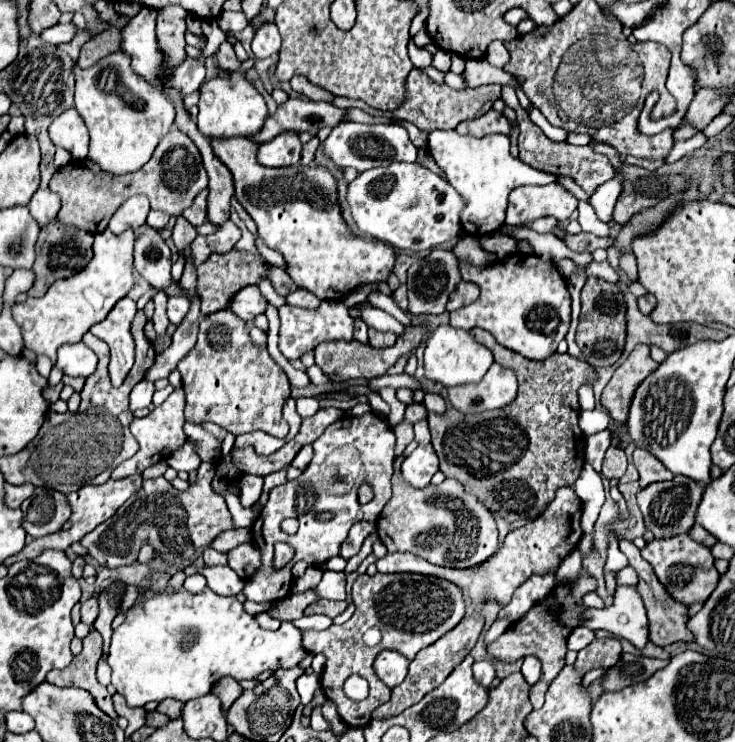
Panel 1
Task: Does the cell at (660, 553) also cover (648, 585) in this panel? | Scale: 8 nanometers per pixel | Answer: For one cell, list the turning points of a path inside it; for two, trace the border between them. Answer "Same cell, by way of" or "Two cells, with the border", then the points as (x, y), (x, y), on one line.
Two cells, with the border (641, 550), (642, 557), (652, 565), (658, 581), (668, 590), (670, 597), (674, 601), (688, 606)

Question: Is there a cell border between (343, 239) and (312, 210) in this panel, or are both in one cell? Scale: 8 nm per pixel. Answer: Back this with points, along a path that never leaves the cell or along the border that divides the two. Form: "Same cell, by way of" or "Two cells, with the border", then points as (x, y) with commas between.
Same cell, by way of (328, 232)

